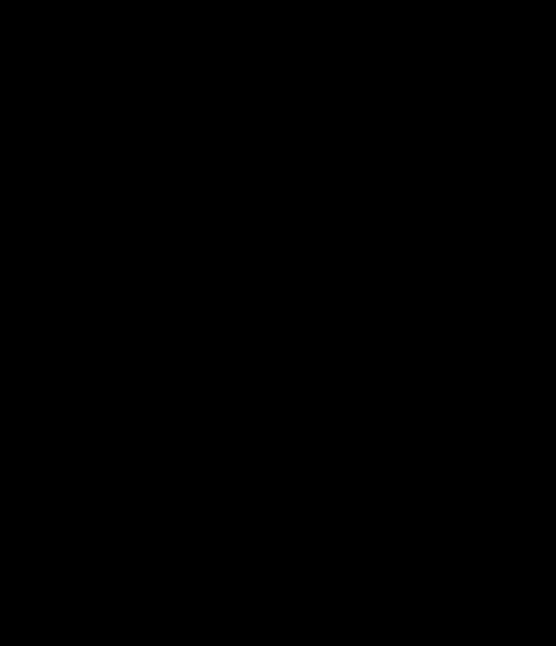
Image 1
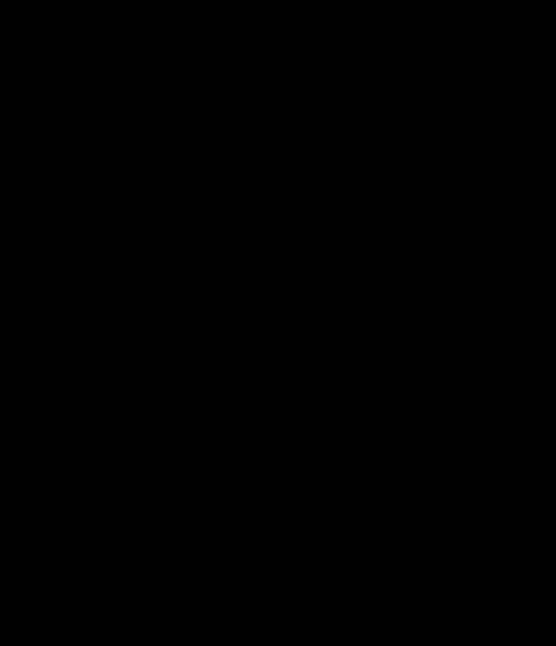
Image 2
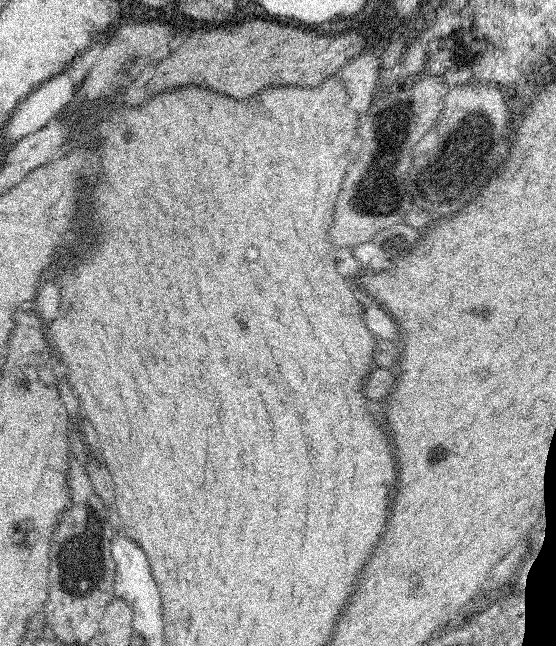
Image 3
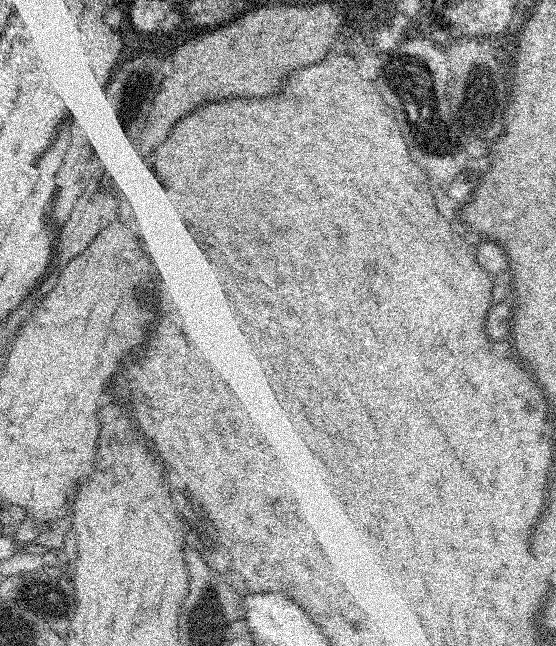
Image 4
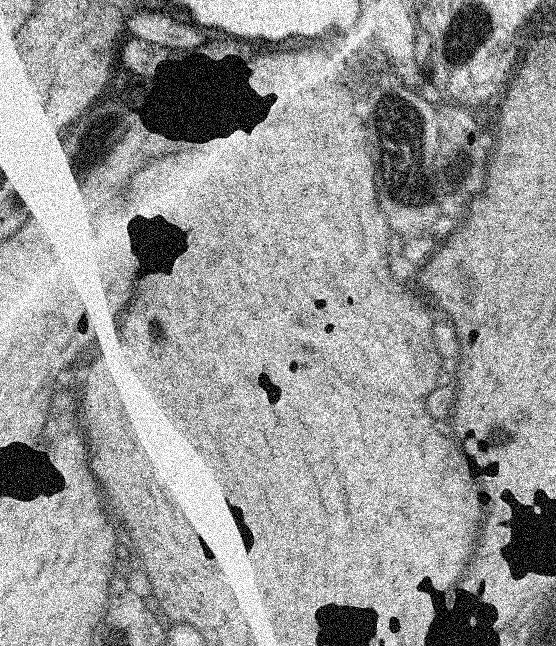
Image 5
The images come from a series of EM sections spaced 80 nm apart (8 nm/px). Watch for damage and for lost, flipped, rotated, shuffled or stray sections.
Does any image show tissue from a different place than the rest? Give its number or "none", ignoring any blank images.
none

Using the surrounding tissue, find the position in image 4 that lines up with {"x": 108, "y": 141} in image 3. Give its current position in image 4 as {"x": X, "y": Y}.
{"x": 109, "y": 198}

